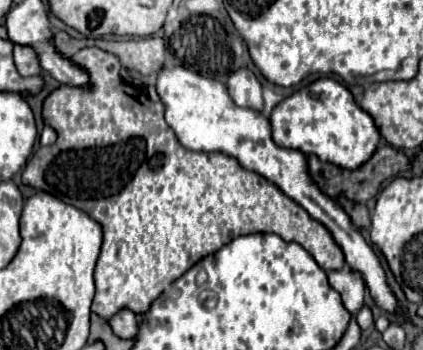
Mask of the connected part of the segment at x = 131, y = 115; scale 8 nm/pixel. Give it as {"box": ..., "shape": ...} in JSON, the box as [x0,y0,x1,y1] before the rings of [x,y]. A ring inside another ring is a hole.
{"box":[23,47,345,319],"shape":[[[85,47],[71,59],[77,65],[87,67],[91,75],[91,89],[61,85],[47,97],[43,105],[43,119],[59,133],[59,137],[55,145],[37,149],[23,171],[23,183],[85,211],[103,227],[103,247],[95,267],[97,293],[91,305],[93,313],[103,319],[111,319],[127,307],[135,315],[145,317],[163,289],[177,281],[197,261],[219,251],[235,237],[257,231],[275,233],[285,241],[299,243],[325,271],[345,267],[343,251],[329,229],[315,221],[273,183],[243,169],[237,159],[231,159],[229,155],[195,153],[185,149],[165,121],[165,105],[153,103],[143,89],[125,83],[119,75],[121,63],[113,53],[99,47]]]}

